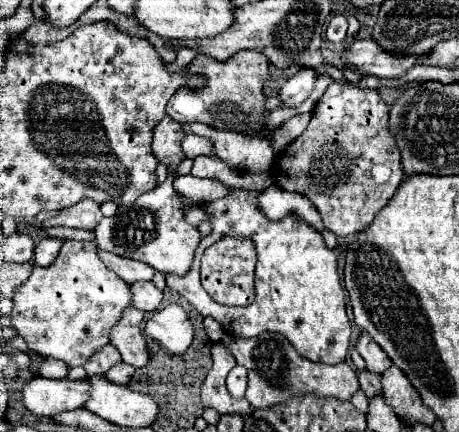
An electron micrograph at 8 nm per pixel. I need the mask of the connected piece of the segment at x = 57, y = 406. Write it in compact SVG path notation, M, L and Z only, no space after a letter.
M34 377L22 389L24 405L34 415L58 415L62 411L72 411L84 407L88 401L88 379L72 381L64 379L46 379Z

